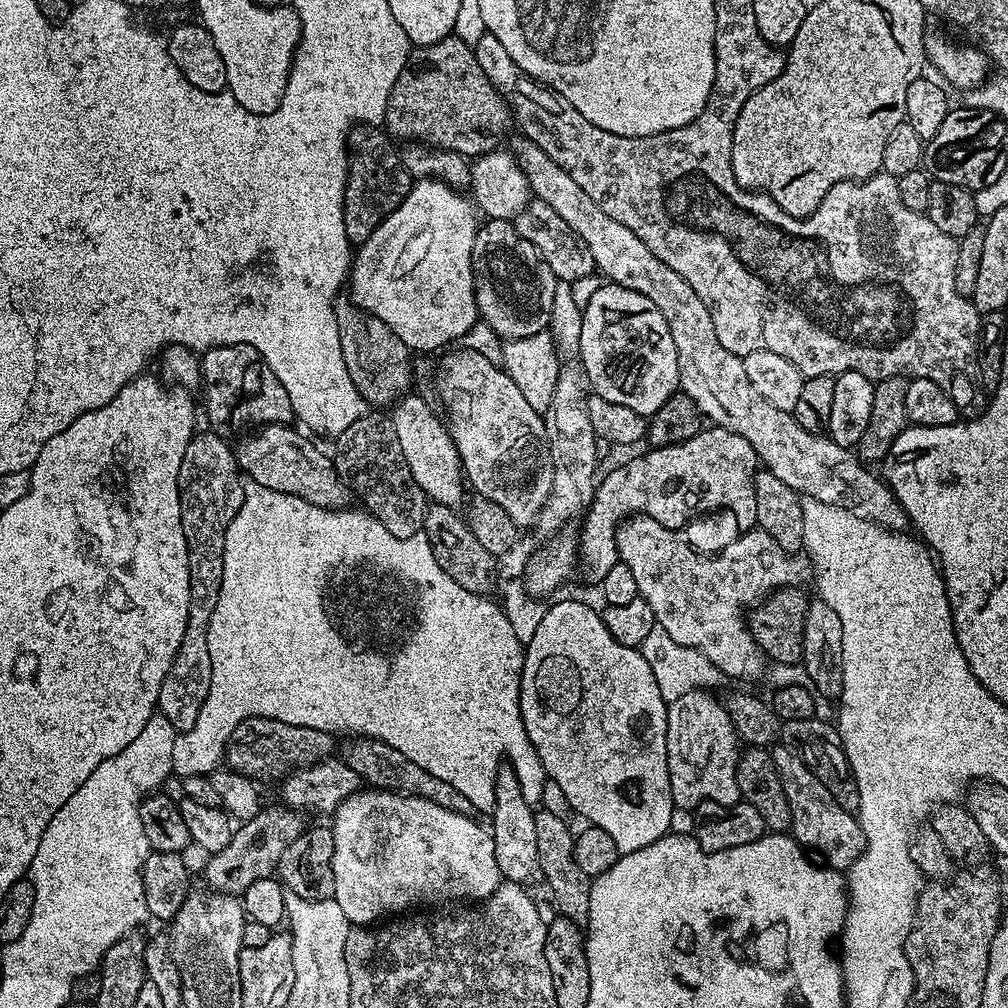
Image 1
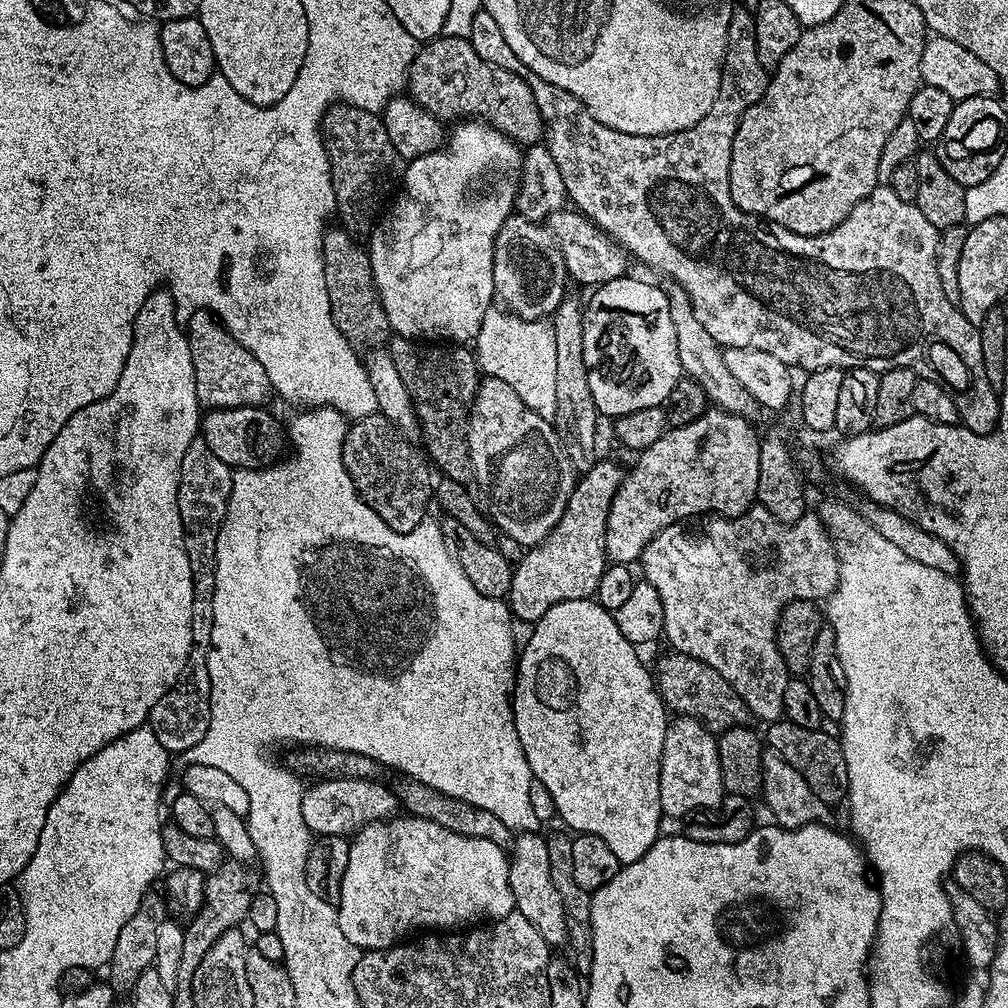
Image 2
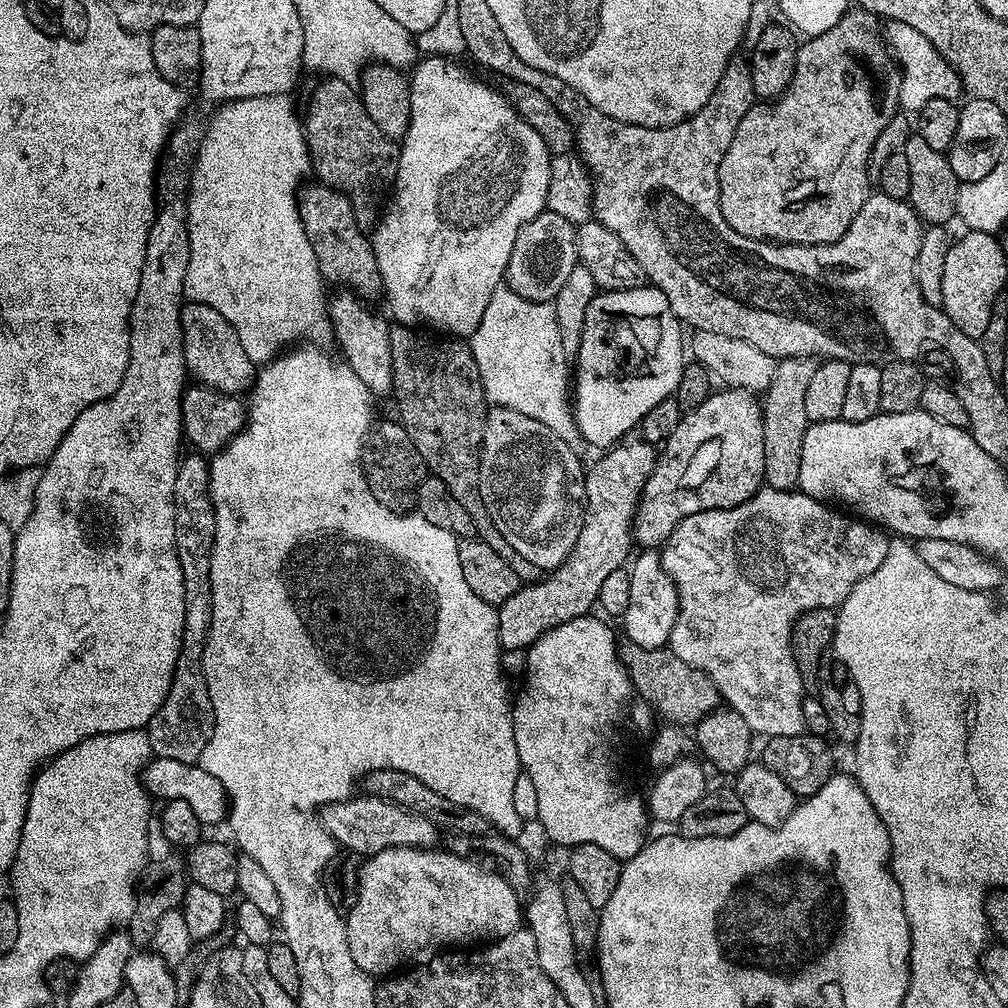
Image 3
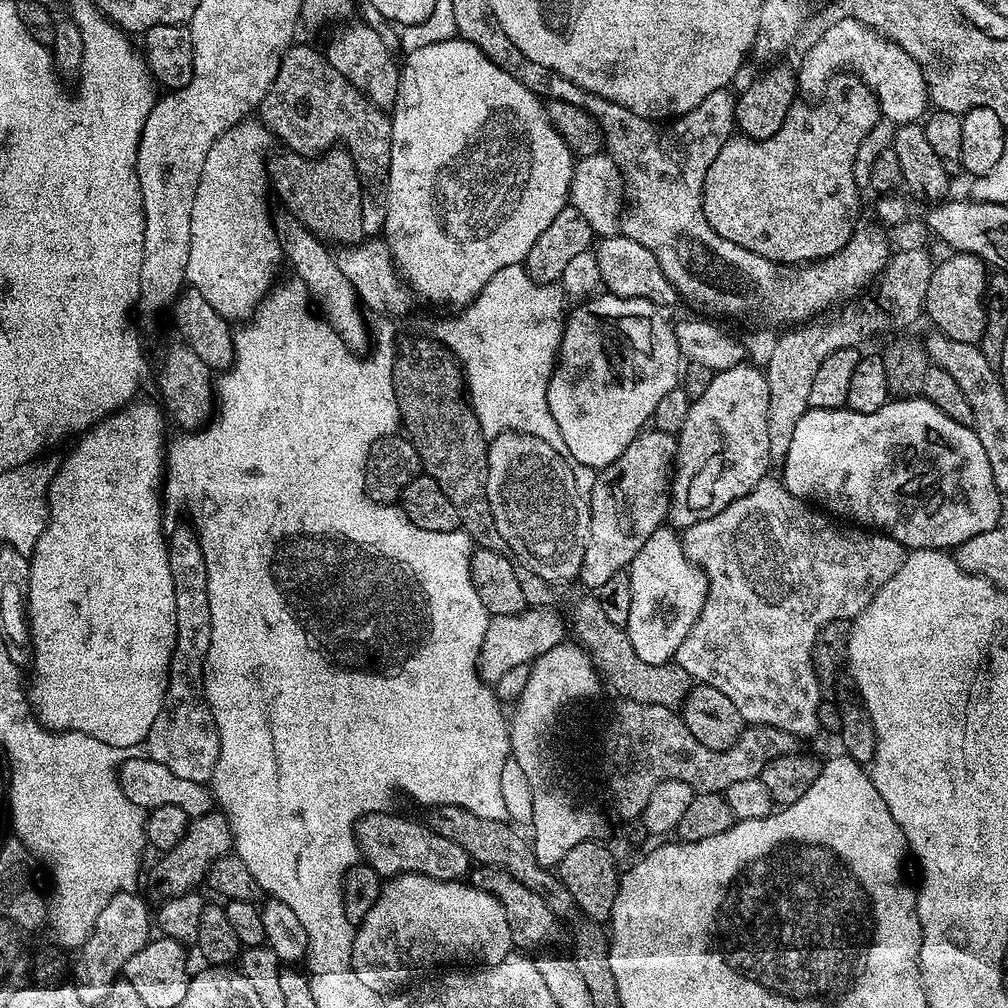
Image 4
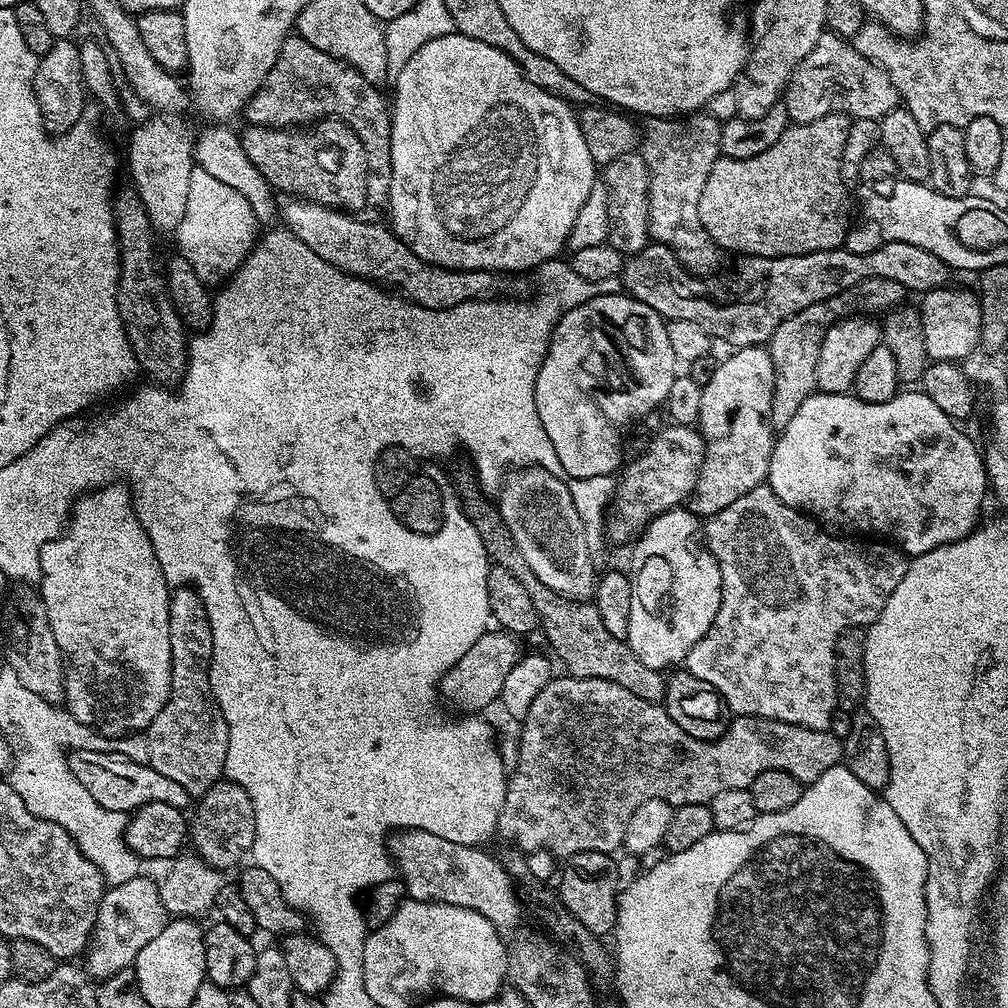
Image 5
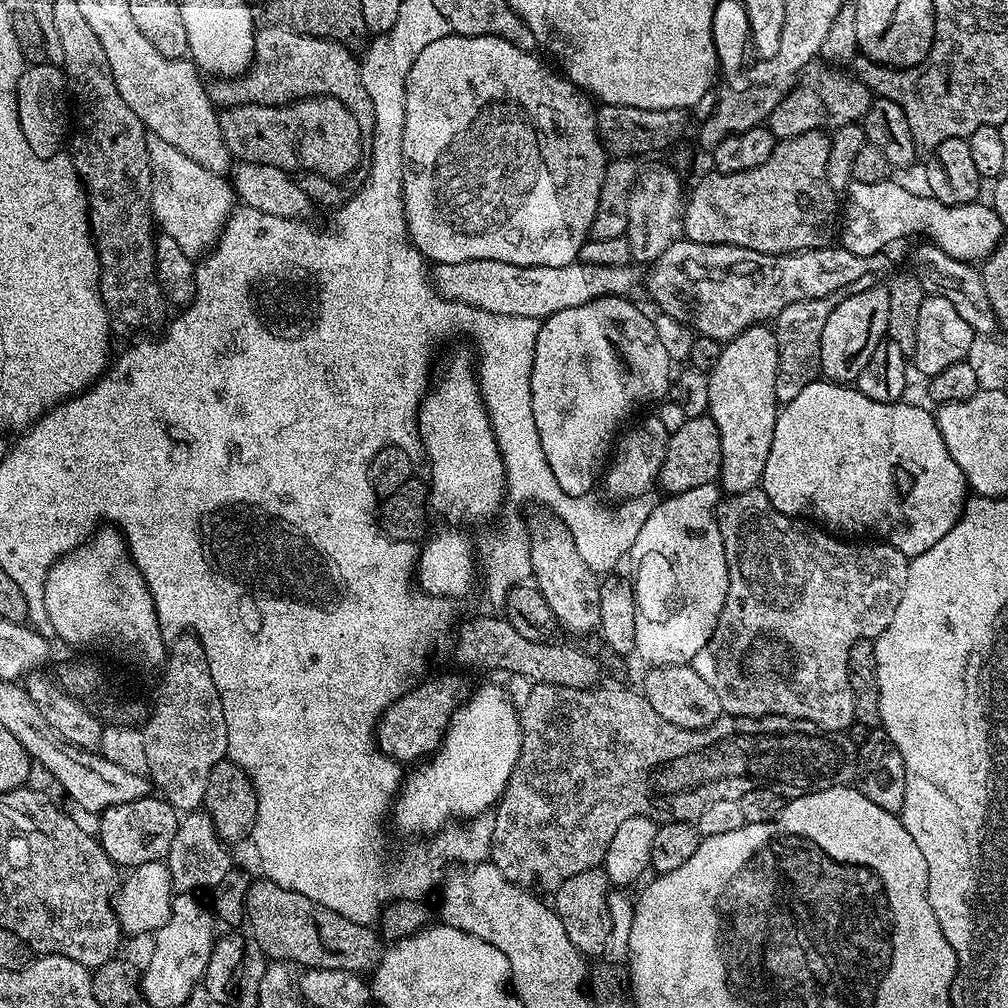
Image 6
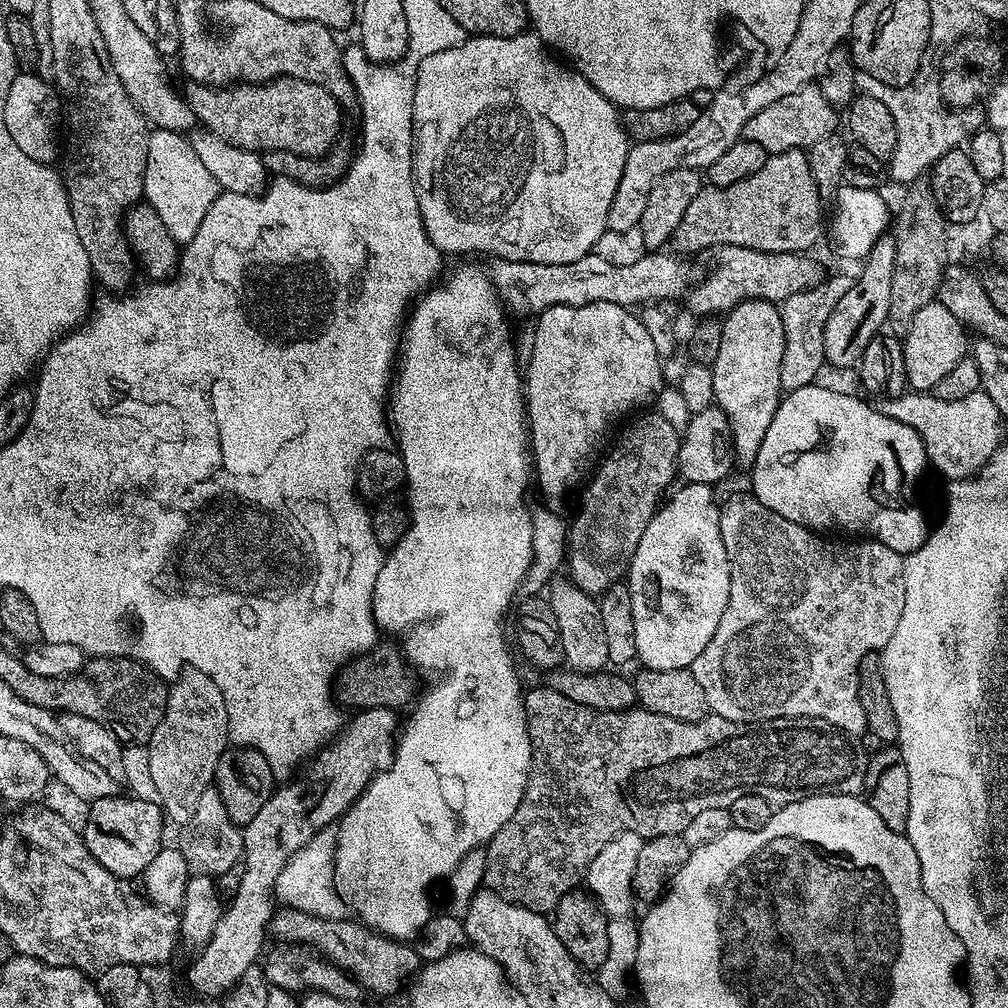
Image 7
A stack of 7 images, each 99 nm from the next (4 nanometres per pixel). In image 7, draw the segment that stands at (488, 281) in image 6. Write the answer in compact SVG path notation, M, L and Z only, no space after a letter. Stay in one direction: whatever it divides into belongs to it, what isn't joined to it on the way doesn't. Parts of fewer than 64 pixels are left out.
M660 250L649 251L630 266L614 266L594 254L578 258L578 262L565 264L539 264L496 258L491 261L490 275L496 293L500 295L509 313L539 314L550 310L550 306L586 306L594 302L648 306L653 302L664 302L660 300L672 300L675 296L683 297L689 283L687 270L676 261L679 259L675 255L663 256L664 254Z

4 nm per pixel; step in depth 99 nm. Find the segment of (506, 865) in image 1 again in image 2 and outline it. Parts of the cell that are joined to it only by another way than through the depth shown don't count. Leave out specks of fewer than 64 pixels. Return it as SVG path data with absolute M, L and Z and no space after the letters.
M521 832L513 839L508 861L510 870L510 890L514 894L515 911L521 912L542 934L550 946L563 945L568 938L566 912L562 910L562 894L554 890L554 878L550 878L550 850L547 839L536 832Z

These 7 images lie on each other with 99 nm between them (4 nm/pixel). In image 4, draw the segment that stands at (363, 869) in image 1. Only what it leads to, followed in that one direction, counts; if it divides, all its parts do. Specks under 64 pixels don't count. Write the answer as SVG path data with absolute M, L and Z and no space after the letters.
M402 872L398 876L385 879L374 906L370 906L370 910L364 915L352 937L352 969L354 974L358 974L358 979L369 990L381 994L395 994L409 987L413 982L419 981L421 977L428 974L423 974L423 972L428 972L431 968L438 967L439 964L448 964L444 966L489 966L505 960L514 948L510 926L506 922L506 910L502 910L502 902L497 896L489 892L487 887L475 888L474 885L468 883L459 880L435 880L429 876L421 876L418 872Z

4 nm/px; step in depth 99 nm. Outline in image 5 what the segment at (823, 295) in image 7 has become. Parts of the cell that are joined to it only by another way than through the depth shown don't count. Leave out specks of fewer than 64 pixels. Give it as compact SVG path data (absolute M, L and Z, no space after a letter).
M863 280L859 288L851 288L838 293L834 298L818 302L814 306L806 306L806 310L798 310L790 318L774 330L766 347L774 362L774 402L772 403L772 427L779 430L785 428L798 414L798 406L806 402L806 398L817 391L816 371L818 370L818 350L822 350L822 338L826 338L826 330L845 314L887 313L905 303L906 290L893 280Z

